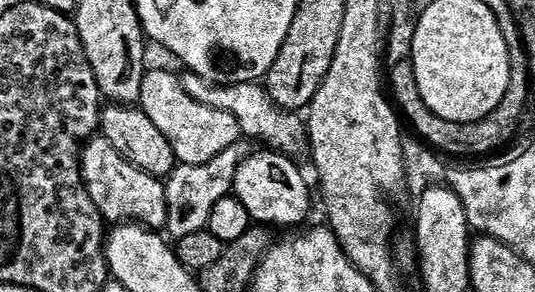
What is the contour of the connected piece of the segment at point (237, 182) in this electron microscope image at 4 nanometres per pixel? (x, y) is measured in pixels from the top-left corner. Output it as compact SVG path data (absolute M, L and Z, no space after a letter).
M279 151L253 152L238 167L238 175L232 184L234 196L246 207L249 218L264 227L272 225L300 225L308 217L308 208L312 205L312 197L308 194L308 185L300 174L300 169L291 161L291 156Z

